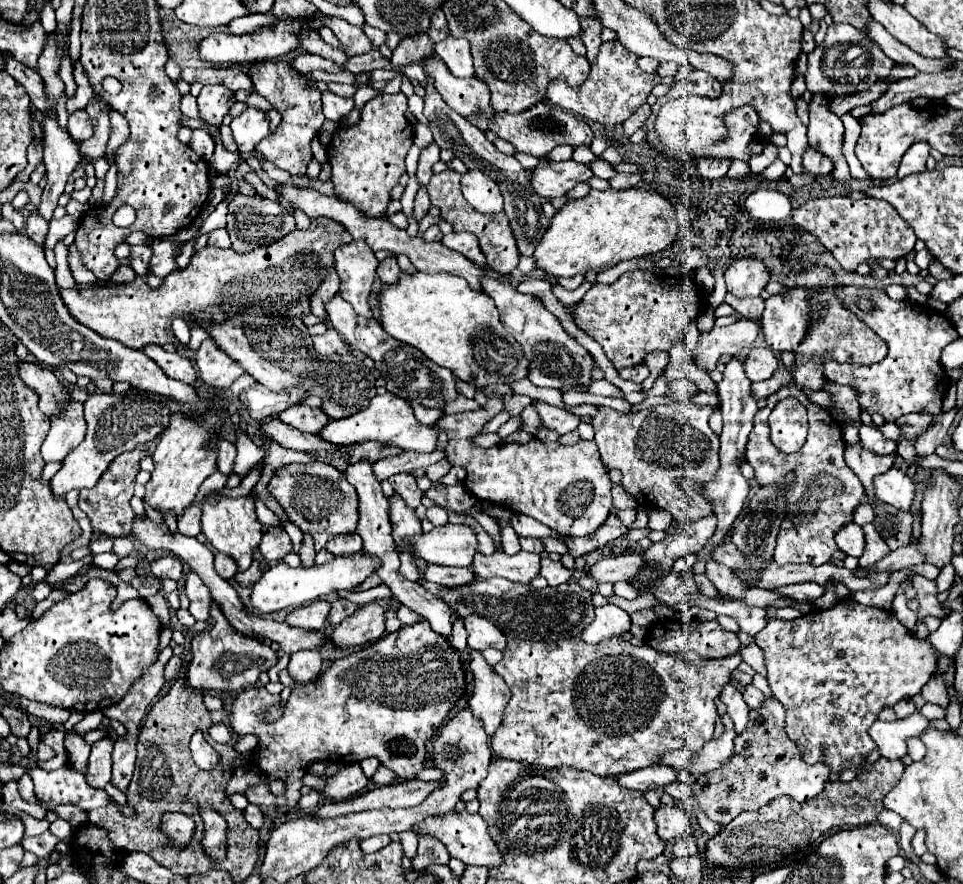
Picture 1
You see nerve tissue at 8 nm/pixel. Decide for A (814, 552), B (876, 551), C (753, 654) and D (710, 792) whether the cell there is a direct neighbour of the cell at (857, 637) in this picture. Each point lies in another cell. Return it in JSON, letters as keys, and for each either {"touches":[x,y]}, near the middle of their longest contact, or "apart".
{"A":"apart","B":"apart","C":{"touches":[763,657]},"D":{"touches":[795,742]}}

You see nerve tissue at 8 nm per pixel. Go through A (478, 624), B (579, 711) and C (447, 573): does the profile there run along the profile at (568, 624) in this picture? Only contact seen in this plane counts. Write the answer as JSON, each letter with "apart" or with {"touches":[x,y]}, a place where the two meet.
{"A":{"touches":[490,622]},"B":{"touches":[543,640]},"C":{"touches":[462,585]}}

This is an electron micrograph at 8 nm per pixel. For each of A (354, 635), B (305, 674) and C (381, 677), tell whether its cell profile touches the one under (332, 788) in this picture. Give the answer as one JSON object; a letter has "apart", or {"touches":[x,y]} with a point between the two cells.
{"A":"apart","B":"apart","C":{"touches":[350,763]}}

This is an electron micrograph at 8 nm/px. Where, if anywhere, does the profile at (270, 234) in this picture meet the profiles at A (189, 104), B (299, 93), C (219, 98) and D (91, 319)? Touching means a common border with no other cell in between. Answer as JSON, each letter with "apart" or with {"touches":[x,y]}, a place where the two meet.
{"A":"apart","B":"apart","C":"apart","D":{"touches":[262,246]}}

